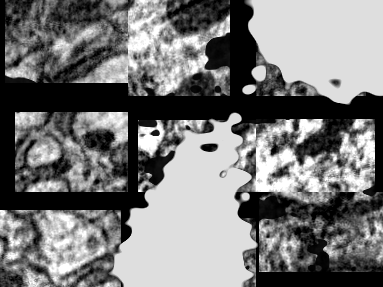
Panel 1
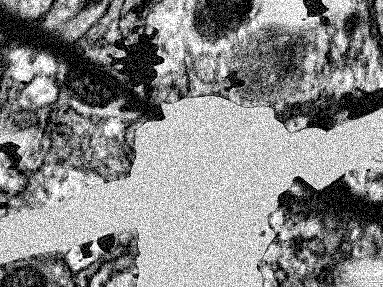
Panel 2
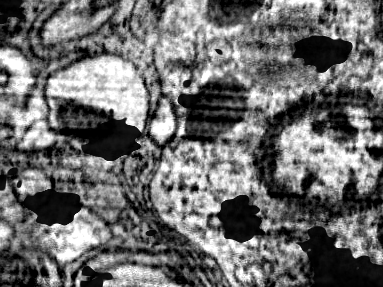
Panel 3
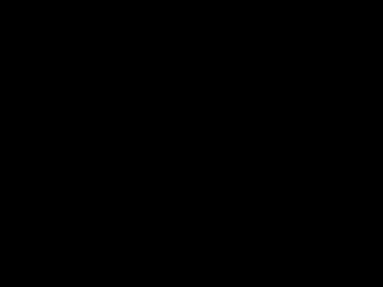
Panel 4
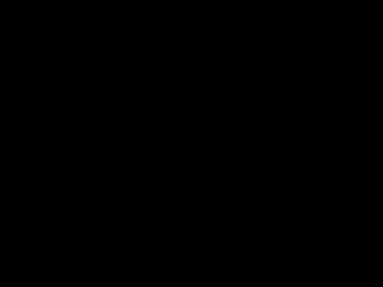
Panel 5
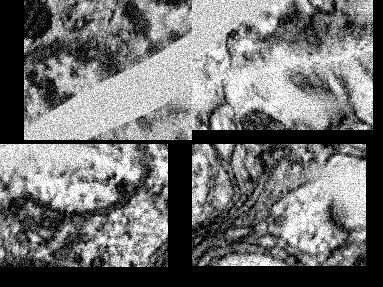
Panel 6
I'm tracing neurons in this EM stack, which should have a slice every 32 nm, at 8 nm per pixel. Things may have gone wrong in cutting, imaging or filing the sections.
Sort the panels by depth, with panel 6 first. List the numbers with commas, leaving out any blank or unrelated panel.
6, 1, 2, 3

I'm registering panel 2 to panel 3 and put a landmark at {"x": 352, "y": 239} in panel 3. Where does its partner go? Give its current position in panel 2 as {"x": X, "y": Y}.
{"x": 370, "y": 247}

